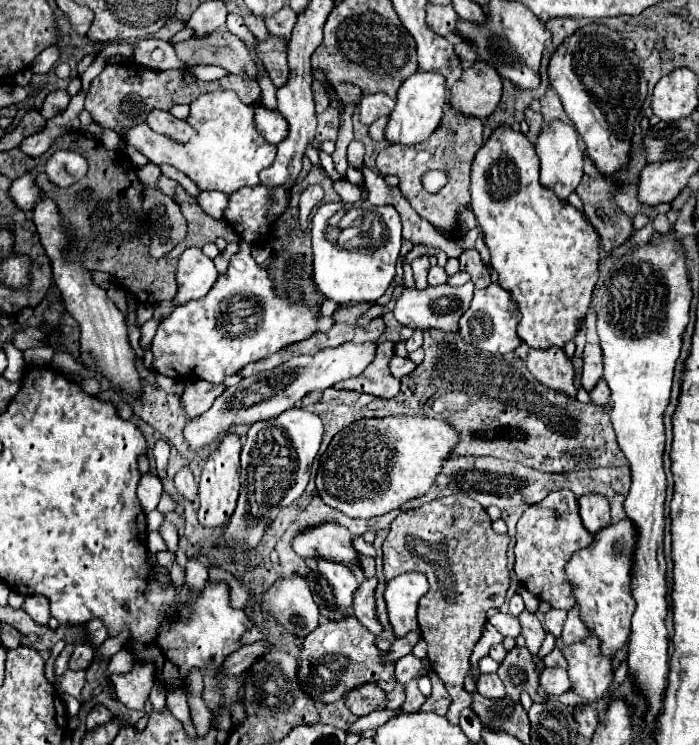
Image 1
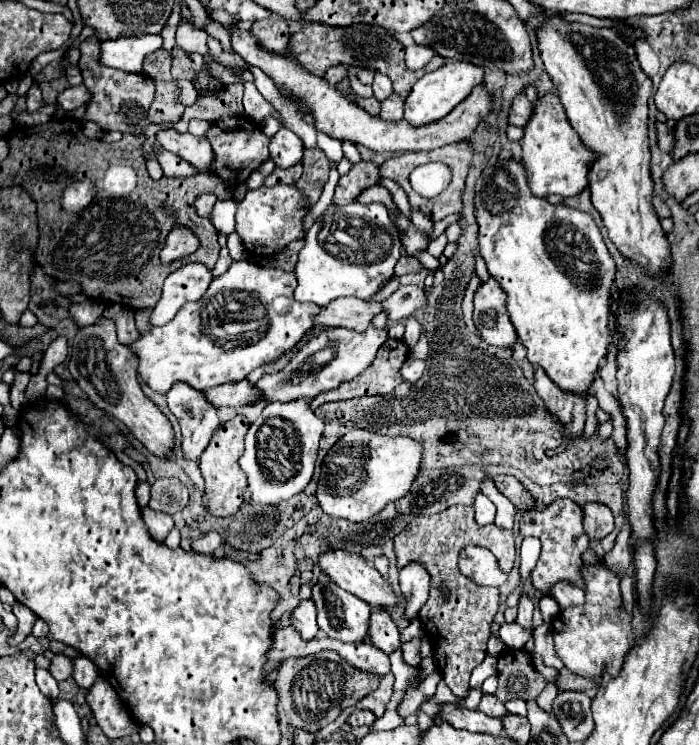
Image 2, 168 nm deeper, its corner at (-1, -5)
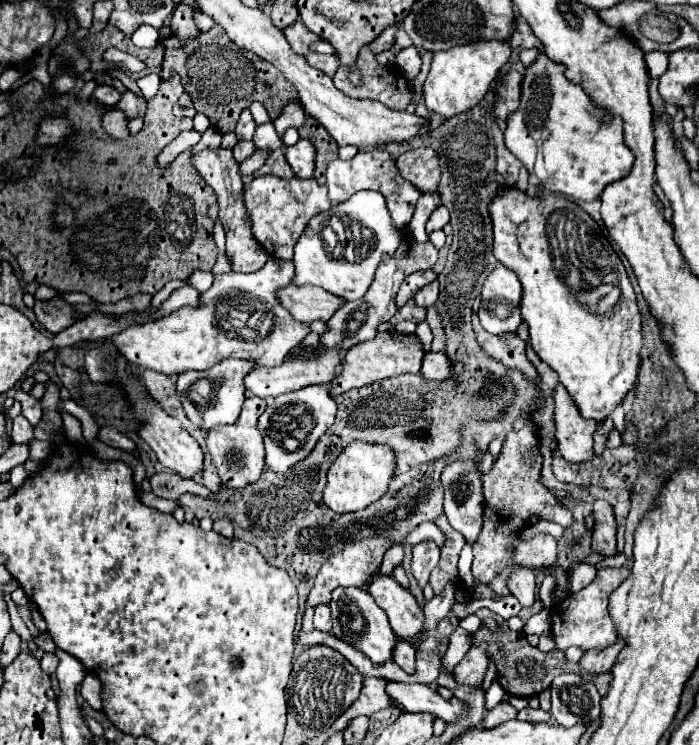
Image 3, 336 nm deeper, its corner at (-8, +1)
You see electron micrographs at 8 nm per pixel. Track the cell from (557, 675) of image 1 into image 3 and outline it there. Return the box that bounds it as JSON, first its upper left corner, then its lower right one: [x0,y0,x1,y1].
[578,640,620,674]

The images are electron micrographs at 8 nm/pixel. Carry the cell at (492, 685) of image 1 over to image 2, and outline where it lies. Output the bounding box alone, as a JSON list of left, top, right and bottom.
[479,696,507,718]

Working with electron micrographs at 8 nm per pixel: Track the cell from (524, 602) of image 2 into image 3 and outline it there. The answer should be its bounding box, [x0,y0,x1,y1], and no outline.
[508,566,540,608]

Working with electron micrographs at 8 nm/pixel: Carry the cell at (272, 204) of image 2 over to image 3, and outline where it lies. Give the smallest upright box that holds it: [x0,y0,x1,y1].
[244,176,330,260]

